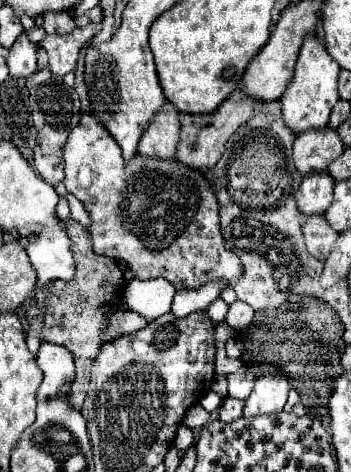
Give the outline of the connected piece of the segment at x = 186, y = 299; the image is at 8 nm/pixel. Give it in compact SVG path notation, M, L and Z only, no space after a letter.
M216 281L210 283L210 287L202 287L202 289L182 289L176 291L174 301L172 301L172 313L176 317L186 317L194 311L204 311L214 299L220 297L220 291L226 287L226 283Z

